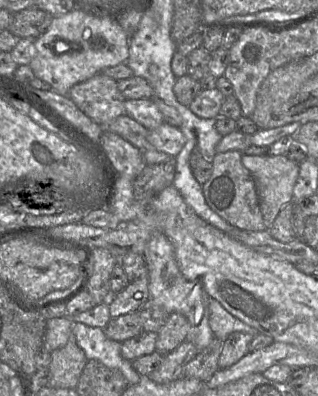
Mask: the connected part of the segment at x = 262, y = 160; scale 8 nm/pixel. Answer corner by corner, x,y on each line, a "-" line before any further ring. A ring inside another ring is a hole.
242,155
242,164
251,173
259,207
268,229
281,208
293,202
293,188
299,175
299,163
286,155

